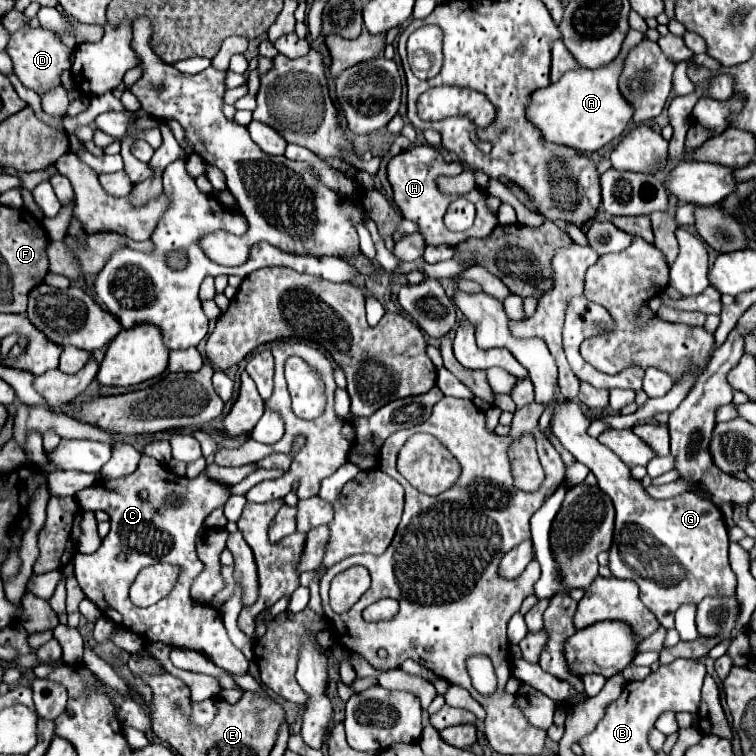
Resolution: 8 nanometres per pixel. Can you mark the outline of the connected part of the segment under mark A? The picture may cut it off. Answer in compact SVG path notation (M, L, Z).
M631 28L623 42L621 54L617 56L619 60L615 60L613 64L605 68L597 68L597 70L587 70L587 68L569 70L561 76L559 82L533 92L529 106L525 110L527 120L541 132L541 136L547 142L569 146L583 154L591 154L603 148L605 144L609 144L611 140L619 138L633 116L633 108L617 92L617 80L621 74L625 52L629 52L631 46L637 46L641 38L643 38L643 32Z

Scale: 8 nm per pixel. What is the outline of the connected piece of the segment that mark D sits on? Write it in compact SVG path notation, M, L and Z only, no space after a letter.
M25 26L13 32L5 52L11 56L13 72L21 80L21 84L37 92L39 96L43 96L45 92L49 92L55 86L61 86L61 74L71 72L71 66L75 60L73 48L65 46L57 34L43 30L43 28L31 28L31 26Z

